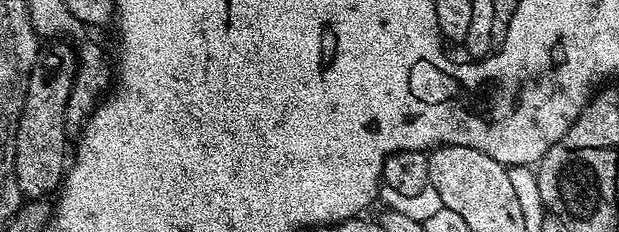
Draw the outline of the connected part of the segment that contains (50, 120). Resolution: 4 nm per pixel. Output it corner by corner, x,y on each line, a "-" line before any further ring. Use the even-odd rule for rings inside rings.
48,42
37,51
36,65
28,75
28,85
24,91
24,105
20,111
20,121
16,124
16,185
20,188
21,197
32,202
40,202
51,197
59,189
66,175
66,156
64,160
64,136
62,121
68,105
68,95
72,89
72,81
76,79
78,56
68,42

